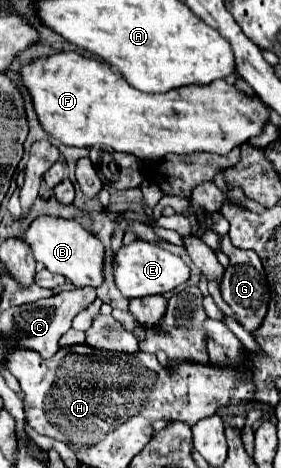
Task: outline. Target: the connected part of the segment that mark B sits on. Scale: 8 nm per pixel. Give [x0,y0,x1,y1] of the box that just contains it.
[25,215,105,287]

